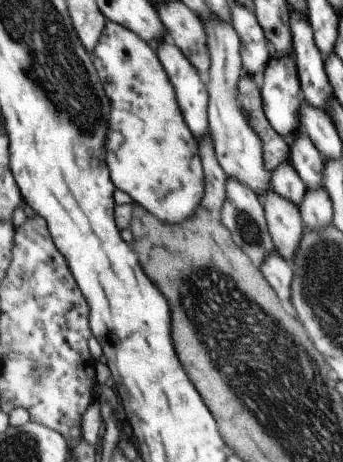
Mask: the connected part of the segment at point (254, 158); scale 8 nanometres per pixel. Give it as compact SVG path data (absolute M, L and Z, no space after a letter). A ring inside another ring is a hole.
M200 18L201 26L207 34L209 66L204 77L205 90L208 92L208 135L219 168L226 178L235 178L237 182L252 188L263 202L263 194L270 190L272 174L264 164L263 142L252 128L248 118L237 104L237 83L240 80L241 53L240 39L227 22Z

